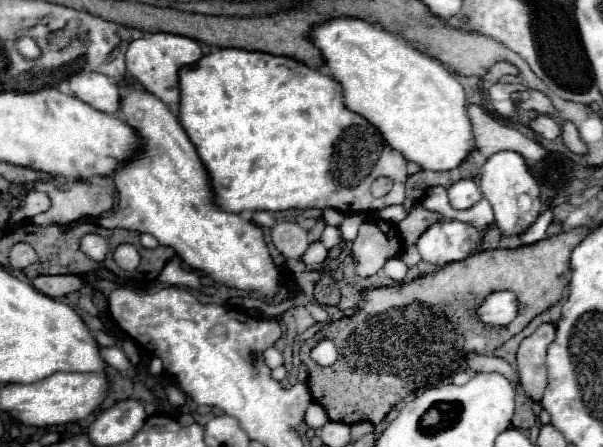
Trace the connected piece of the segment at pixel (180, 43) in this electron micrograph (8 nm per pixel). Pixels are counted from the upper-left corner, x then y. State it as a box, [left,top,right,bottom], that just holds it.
[125,32,203,106]

